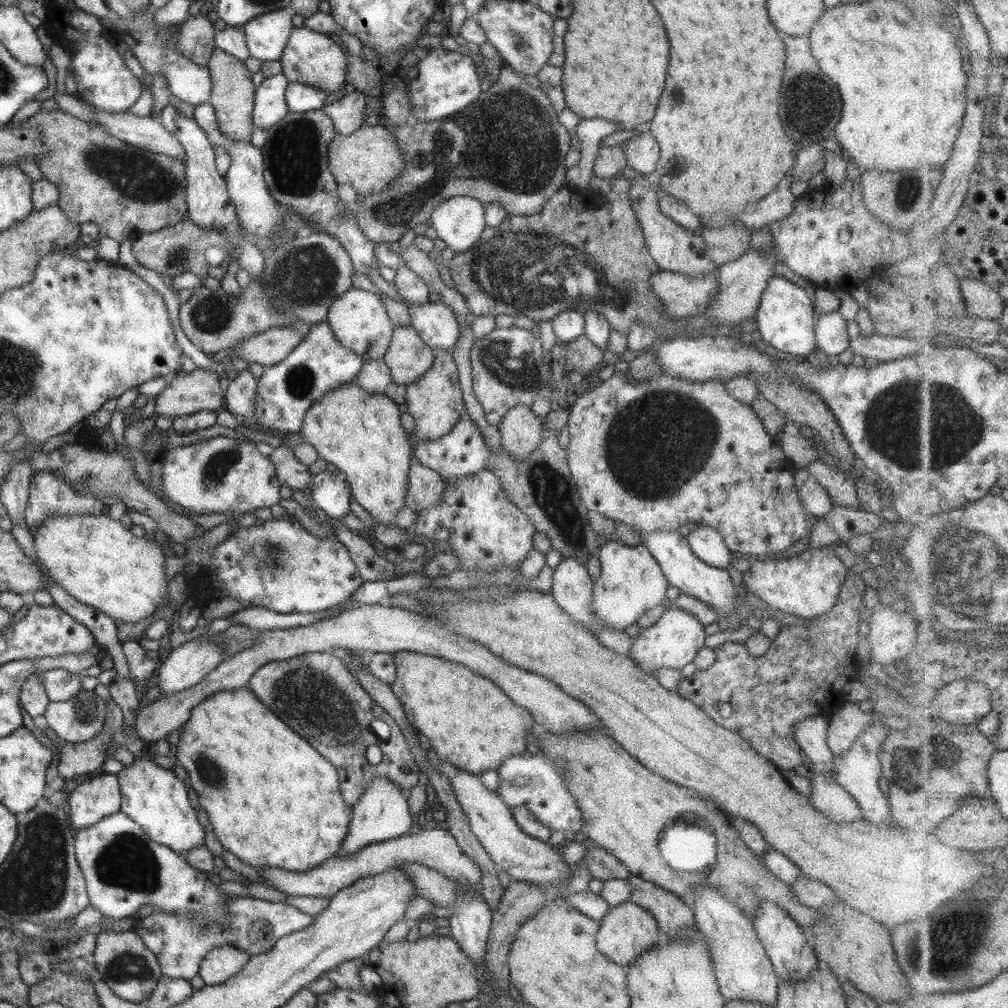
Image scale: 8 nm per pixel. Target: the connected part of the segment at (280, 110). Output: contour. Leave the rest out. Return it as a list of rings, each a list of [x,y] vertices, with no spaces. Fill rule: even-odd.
[[[279,73],[264,77],[261,84],[254,88],[251,120],[255,128],[266,131],[288,113],[284,98],[288,83],[285,76]]]

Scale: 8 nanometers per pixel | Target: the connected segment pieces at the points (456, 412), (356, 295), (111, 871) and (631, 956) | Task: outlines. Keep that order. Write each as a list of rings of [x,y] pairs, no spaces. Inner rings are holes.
[[[436,350],[431,368],[424,372],[415,382],[405,387],[406,411],[412,416],[415,427],[413,436],[418,441],[431,441],[447,434],[453,424],[464,412],[464,402],[457,381],[457,368],[451,350]]]
[[[351,287],[335,298],[326,315],[327,324],[339,345],[358,354],[363,362],[383,359],[391,338],[394,325],[386,314],[383,301],[378,295]]]
[[[121,811],[103,817],[88,827],[74,830],[74,855],[83,875],[86,894],[90,905],[97,908],[103,916],[113,918],[115,922],[136,919],[137,910],[142,906],[153,906],[159,914],[175,914],[192,919],[195,926],[223,926],[225,902],[230,896],[221,893],[211,883],[205,873],[187,864],[182,856],[175,854],[167,846],[149,840],[141,827]]]
[[[631,901],[610,907],[599,924],[599,930],[595,934],[595,948],[620,967],[626,968],[641,952],[647,952],[663,942],[663,936],[655,920],[646,910]]]

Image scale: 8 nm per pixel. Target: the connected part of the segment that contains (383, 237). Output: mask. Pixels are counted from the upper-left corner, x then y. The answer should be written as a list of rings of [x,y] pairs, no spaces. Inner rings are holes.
[[[501,68],[498,77],[484,84],[481,94],[467,108],[452,114],[450,119],[413,121],[412,124],[408,122],[393,128],[383,116],[383,104],[377,116],[378,122],[394,135],[403,154],[402,170],[380,194],[357,196],[356,202],[345,205],[359,231],[373,244],[399,241],[407,230],[427,223],[437,204],[449,198],[467,196],[477,200],[484,208],[497,203],[506,214],[528,217],[538,213],[549,198],[565,188],[564,155],[572,145],[567,130],[556,120],[557,113],[549,104],[544,91],[532,88],[511,69]]]

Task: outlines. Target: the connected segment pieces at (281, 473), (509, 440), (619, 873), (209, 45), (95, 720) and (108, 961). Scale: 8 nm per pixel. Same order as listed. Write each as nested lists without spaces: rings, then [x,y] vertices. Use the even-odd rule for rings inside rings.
[[[282,441],[280,446],[275,448],[268,458],[271,460],[271,464],[275,466],[275,476],[280,485],[283,484],[283,486],[288,486],[293,491],[302,491],[304,488],[310,488],[312,478],[308,466],[300,463],[295,458],[294,452],[292,452],[289,447],[286,447]]]
[[[521,403],[513,406],[501,417],[498,431],[500,446],[511,459],[523,461],[541,442],[543,420],[535,416],[530,407]]]
[[[587,839],[583,842],[583,847],[585,847],[583,858],[573,862],[573,864],[567,864],[567,869],[570,870],[569,878],[579,868],[585,868],[589,871],[591,878],[600,881],[613,880],[613,878],[626,880],[629,876],[630,872],[612,854],[603,850],[601,846],[597,846]]]
[[[189,15],[179,25],[175,47],[181,55],[196,65],[207,66],[214,47],[214,29],[211,22],[202,15]]]
[[[82,688],[64,702],[49,702],[42,721],[65,742],[89,741],[101,731],[105,702],[92,691]]]
[[[119,928],[110,931],[102,930],[96,934],[92,955],[98,976],[117,998],[127,1002],[141,1002],[147,999],[159,977],[162,976],[155,955],[131,930],[119,930]]]

